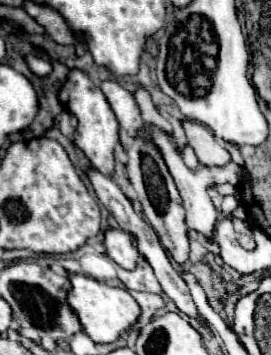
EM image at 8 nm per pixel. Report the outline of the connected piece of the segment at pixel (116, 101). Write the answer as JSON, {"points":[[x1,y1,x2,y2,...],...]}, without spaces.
{"points":[[105,81,101,85,101,89,103,89,103,93,105,93,119,125,121,125,121,129,129,137,135,137,139,133,139,129,145,127,145,123,141,119,141,113,139,113,139,107,135,103,135,97,127,89,123,89,121,85,117,85,113,81]]}

